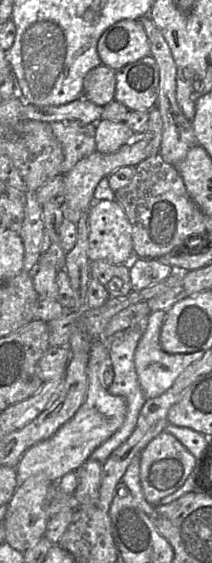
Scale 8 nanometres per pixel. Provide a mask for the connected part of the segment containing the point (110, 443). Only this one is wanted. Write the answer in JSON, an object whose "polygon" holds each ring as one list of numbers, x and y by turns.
{"polygon":[[130,326,128,329,116,333,110,340,110,357,114,370,114,379,112,384,108,387,108,392,114,396,124,398,127,405,127,412,122,426,104,443,98,446,89,458,105,463,111,453,123,444,133,433,139,413,146,402,146,398,141,390,138,376,134,365,134,354,143,334,143,326]]}

